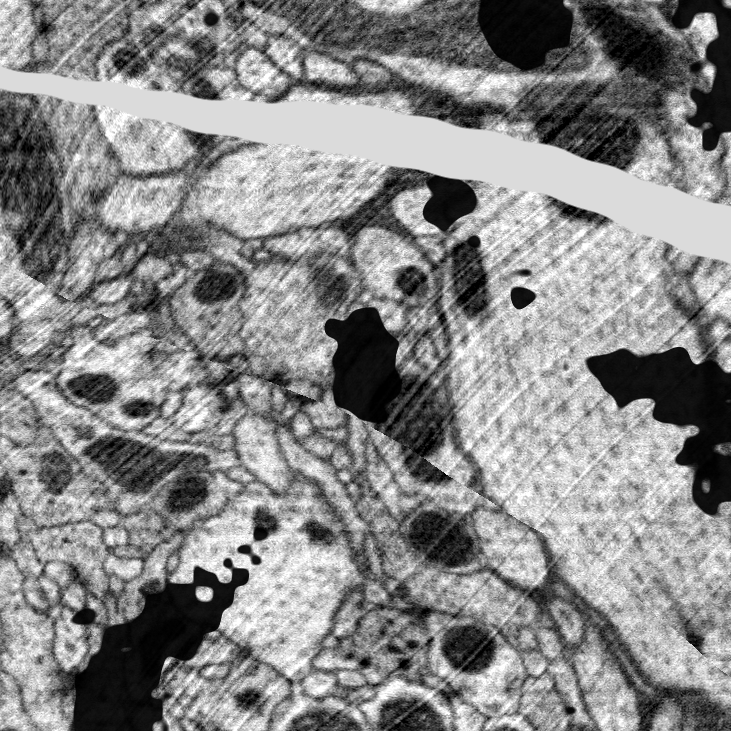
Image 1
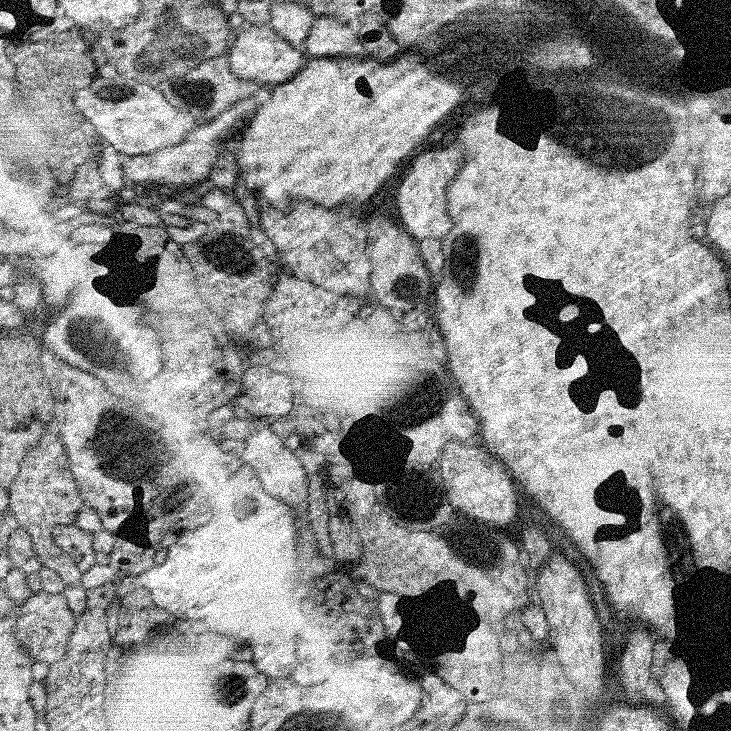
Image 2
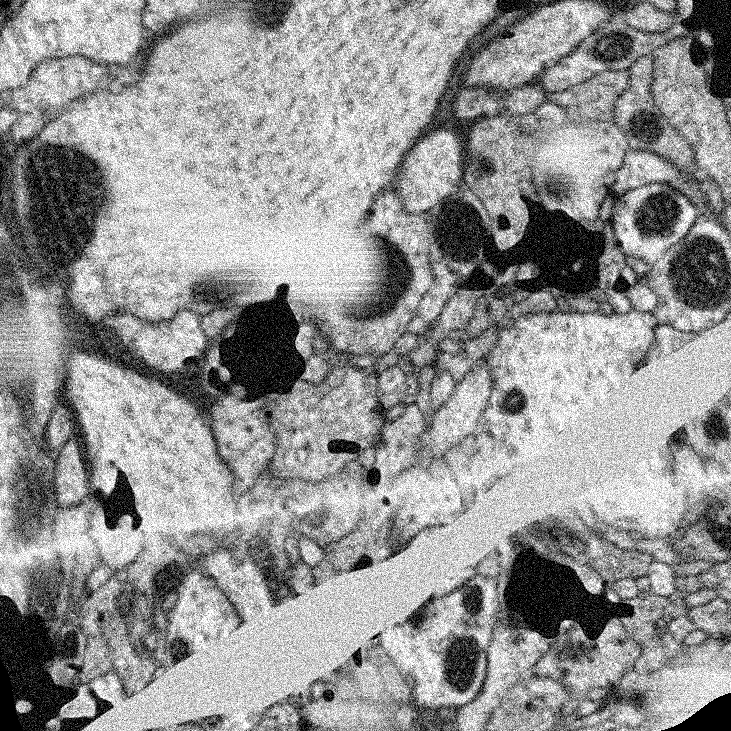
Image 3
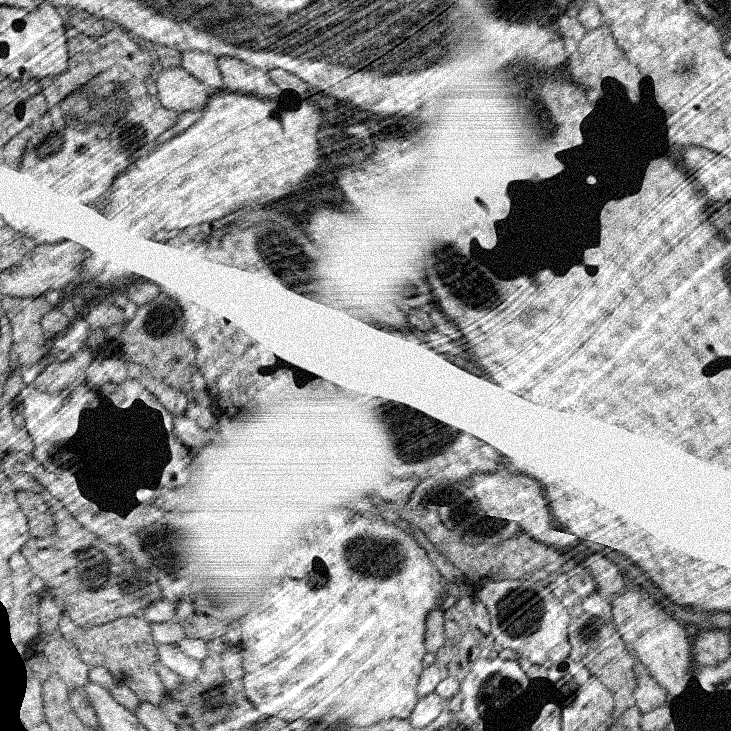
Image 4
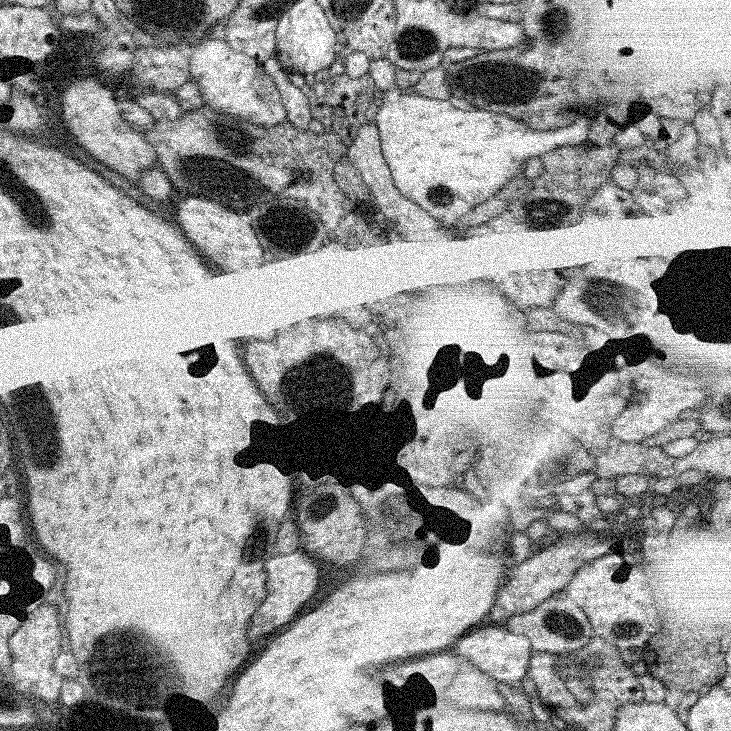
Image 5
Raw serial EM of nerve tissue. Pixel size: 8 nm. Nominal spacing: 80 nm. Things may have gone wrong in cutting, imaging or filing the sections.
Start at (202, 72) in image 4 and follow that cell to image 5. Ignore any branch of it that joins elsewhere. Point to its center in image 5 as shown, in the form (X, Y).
(473, 689)

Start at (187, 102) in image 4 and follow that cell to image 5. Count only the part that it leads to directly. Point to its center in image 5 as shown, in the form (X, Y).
(504, 654)

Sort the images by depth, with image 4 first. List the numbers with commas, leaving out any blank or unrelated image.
4, 1, 3, 2, 5

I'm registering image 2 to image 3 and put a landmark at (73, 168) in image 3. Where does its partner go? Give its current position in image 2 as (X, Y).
(634, 158)

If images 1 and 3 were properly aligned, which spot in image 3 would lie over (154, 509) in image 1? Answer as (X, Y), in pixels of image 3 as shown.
(582, 556)

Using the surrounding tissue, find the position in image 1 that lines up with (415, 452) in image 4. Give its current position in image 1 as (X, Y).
(430, 474)

